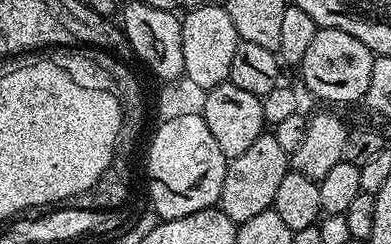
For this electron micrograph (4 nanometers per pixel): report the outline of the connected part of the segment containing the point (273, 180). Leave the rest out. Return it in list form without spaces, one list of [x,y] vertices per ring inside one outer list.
[[[263,132],[257,139],[253,139],[253,143],[243,154],[228,160],[225,183],[221,183],[218,208],[236,223],[253,219],[253,215],[261,215],[261,211],[274,206],[277,187],[288,171],[289,154],[285,147],[277,143],[274,132]]]

